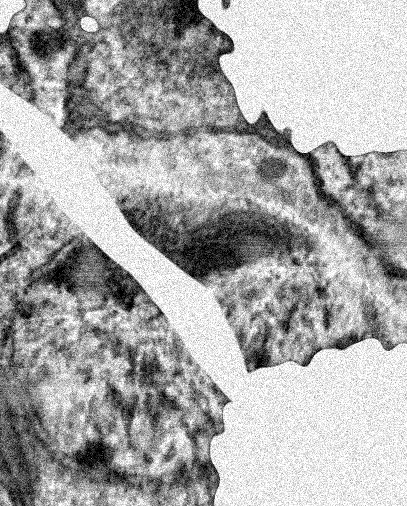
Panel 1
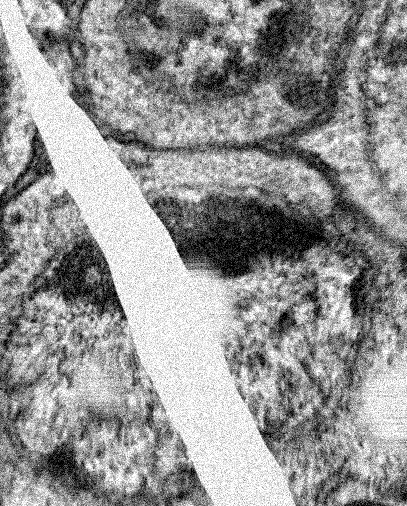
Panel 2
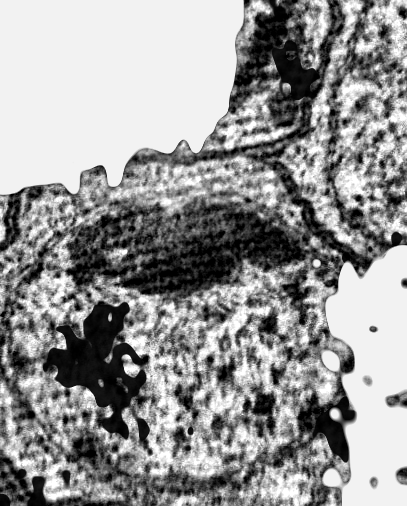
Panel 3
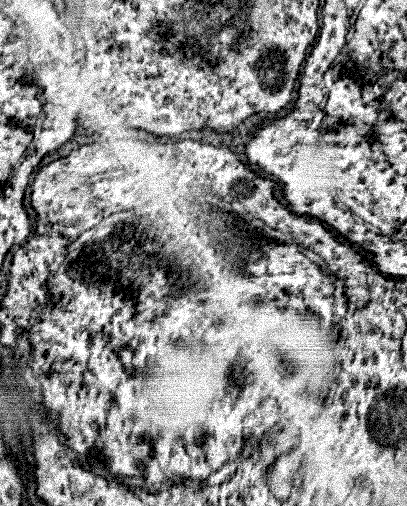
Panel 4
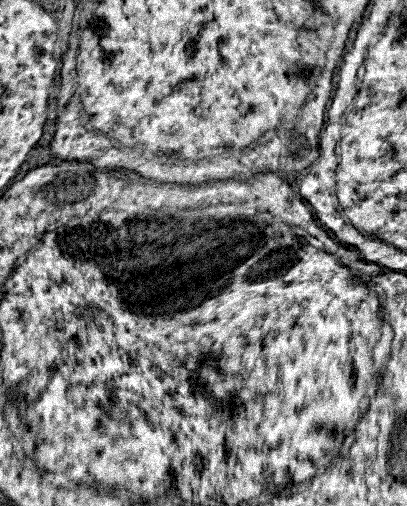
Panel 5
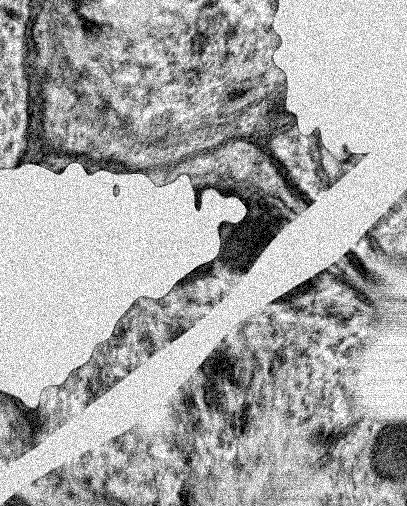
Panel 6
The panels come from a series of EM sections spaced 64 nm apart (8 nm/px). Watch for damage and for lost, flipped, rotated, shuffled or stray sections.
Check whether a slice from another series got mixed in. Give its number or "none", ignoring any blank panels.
none

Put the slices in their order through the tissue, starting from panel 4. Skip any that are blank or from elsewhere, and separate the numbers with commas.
4, 1, 2, 3, 6, 5

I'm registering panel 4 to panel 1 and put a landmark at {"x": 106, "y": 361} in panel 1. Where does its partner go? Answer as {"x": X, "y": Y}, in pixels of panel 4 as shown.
{"x": 109, "y": 364}

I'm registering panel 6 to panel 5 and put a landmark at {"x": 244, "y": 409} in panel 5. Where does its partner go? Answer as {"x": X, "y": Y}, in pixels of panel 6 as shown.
{"x": 254, "y": 423}

